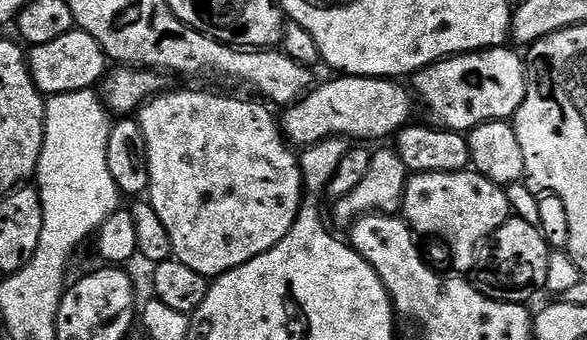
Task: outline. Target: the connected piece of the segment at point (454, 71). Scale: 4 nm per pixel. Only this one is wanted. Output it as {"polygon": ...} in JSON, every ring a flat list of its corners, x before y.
{"polygon":[[504,45,453,55,415,72,413,91,418,102,420,99,424,109,431,114,430,122,449,131,470,133,482,123,498,123,514,117,525,101,527,64,518,50,510,51,509,48]]}

